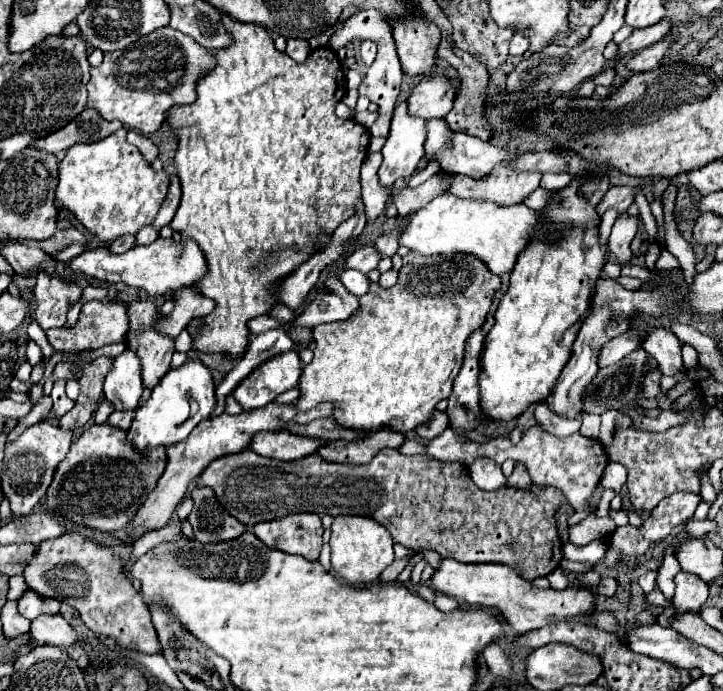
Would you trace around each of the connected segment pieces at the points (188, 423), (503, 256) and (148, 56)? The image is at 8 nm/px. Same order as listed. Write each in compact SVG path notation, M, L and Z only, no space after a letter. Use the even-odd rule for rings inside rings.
M188 358L180 368L172 368L158 382L146 404L136 410L134 422L128 430L128 442L138 450L152 450L160 444L172 446L176 442L182 442L200 420L210 416L214 404L216 396L210 370L198 358Z
M442 194L412 214L400 236L400 244L424 256L458 252L474 254L488 266L490 272L500 276L512 272L518 254L536 234L538 222L540 214L524 204L498 206L488 200L462 200L452 194Z
M166 26L142 36L130 44L128 50L106 52L104 62L90 68L86 108L96 110L104 120L120 120L128 130L136 130L146 136L164 124L166 112L172 106L192 104L196 100L194 88L200 76L206 76L210 68L214 68L212 52L206 52L206 48L196 44L190 36ZM168 70L170 82L166 80Z

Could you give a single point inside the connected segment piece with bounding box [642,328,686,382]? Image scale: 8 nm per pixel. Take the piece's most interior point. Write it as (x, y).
(662, 345)

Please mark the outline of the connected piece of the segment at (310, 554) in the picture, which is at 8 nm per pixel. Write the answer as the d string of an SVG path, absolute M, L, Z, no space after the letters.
M292 514L272 522L260 522L252 532L270 548L318 560L322 546L322 522L318 514Z

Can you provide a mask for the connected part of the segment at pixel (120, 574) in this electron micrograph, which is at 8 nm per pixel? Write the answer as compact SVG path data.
M64 534L44 540L36 546L34 558L26 562L24 578L38 596L70 604L92 632L108 634L124 648L160 654L160 642L150 620L150 610L140 592L132 588L132 580L124 574L120 556L110 546L98 544L82 534Z

